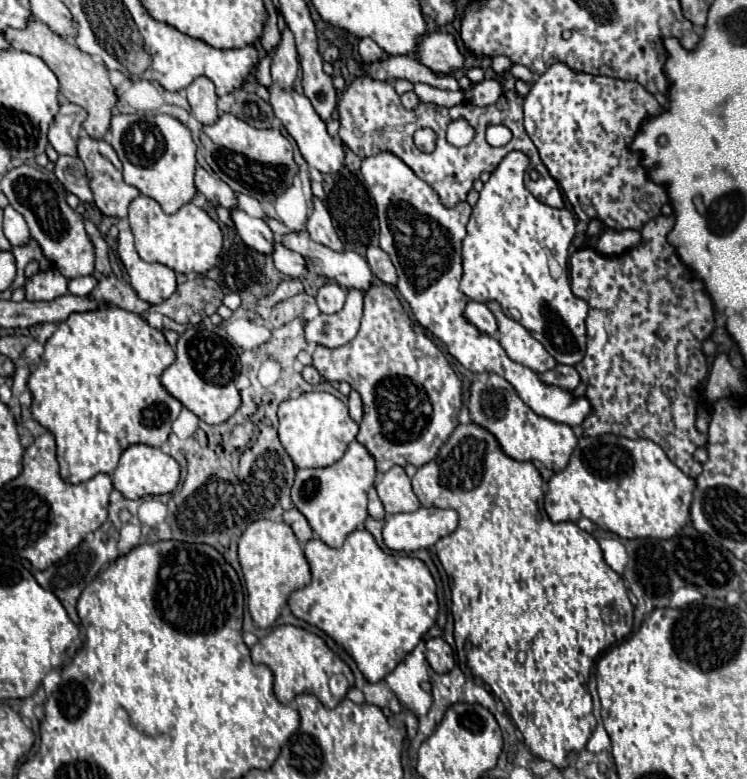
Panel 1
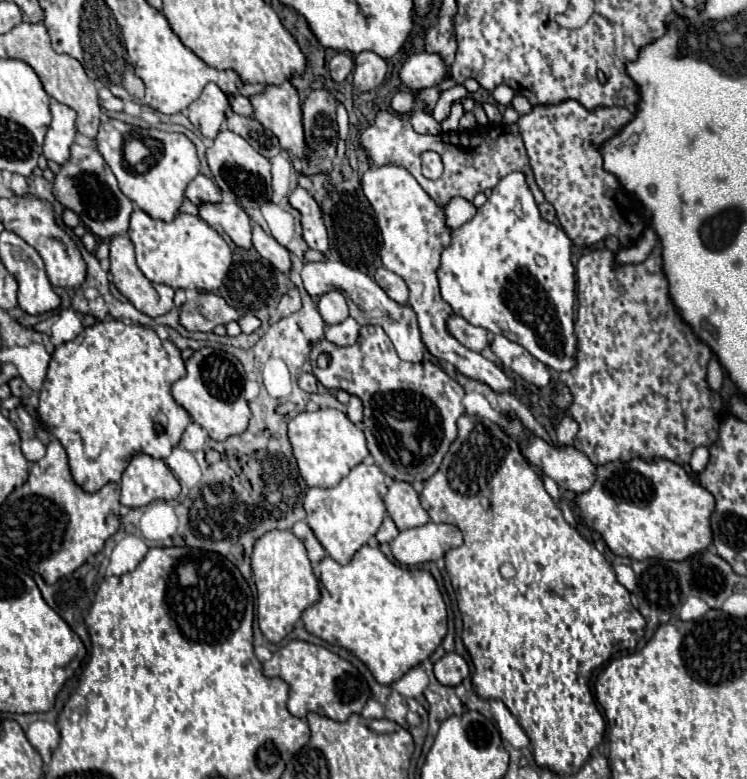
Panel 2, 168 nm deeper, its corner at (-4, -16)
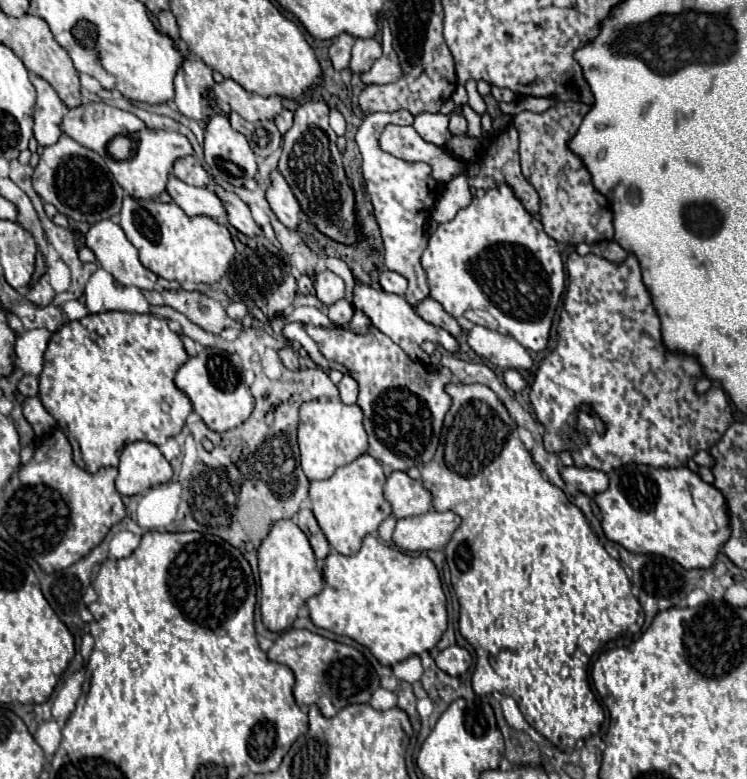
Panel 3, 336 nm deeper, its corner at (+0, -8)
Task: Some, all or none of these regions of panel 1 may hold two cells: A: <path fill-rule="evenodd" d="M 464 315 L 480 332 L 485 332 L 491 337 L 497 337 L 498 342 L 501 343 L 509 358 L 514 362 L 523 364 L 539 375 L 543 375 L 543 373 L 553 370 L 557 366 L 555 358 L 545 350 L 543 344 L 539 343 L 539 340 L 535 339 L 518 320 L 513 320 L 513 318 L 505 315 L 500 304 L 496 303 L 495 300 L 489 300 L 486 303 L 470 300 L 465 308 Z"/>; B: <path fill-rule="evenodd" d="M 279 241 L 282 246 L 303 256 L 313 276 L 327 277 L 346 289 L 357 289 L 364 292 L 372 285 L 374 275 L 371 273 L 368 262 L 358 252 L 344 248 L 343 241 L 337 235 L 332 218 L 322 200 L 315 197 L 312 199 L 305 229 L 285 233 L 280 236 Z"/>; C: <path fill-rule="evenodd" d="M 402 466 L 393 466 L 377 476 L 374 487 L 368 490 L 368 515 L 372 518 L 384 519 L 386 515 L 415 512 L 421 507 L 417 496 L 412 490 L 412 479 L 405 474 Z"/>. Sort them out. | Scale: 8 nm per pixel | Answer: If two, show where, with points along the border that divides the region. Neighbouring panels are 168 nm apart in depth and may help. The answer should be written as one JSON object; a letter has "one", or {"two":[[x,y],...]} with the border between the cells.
{"A":{"two":[[486,303],[486,307],[496,320],[497,336]]},"B":{"two":[[306,228],[307,234],[314,241],[322,243],[335,251],[346,250]]},"C":{"two":[[375,487],[380,501],[386,514]]}}

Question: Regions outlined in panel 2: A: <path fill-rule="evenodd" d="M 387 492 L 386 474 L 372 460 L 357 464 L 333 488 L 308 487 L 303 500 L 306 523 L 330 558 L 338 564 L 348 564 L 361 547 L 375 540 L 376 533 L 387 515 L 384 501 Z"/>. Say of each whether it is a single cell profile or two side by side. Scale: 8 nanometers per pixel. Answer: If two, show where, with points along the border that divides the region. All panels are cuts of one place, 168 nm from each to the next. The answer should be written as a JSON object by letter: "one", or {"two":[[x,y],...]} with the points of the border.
{"A":"one"}

